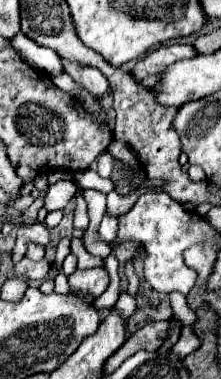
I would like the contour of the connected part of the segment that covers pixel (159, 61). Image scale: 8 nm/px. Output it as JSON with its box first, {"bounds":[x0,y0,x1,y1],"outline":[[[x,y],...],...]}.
{"bounds":[132,45,196,87],"outline":[[[166,45],[160,47],[156,51],[152,51],[150,55],[146,55],[142,61],[136,63],[136,67],[132,69],[132,75],[136,77],[136,81],[140,81],[144,87],[154,87],[156,83],[160,83],[160,77],[164,73],[164,69],[180,59],[190,59],[196,57],[196,49],[192,45]]]}

